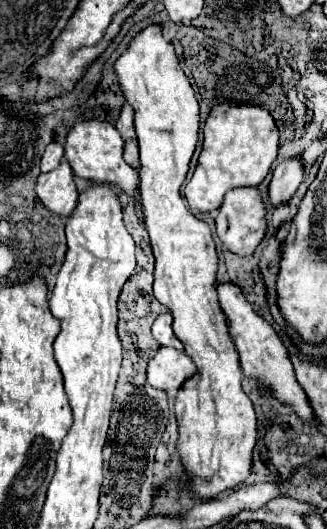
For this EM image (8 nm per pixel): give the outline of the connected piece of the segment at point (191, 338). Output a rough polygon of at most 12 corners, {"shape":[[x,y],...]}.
{"shape":[[157,22],[115,62],[135,110],[155,298],[197,372],[175,402],[191,490],[251,470],[253,402],[181,198],[199,104]]}

